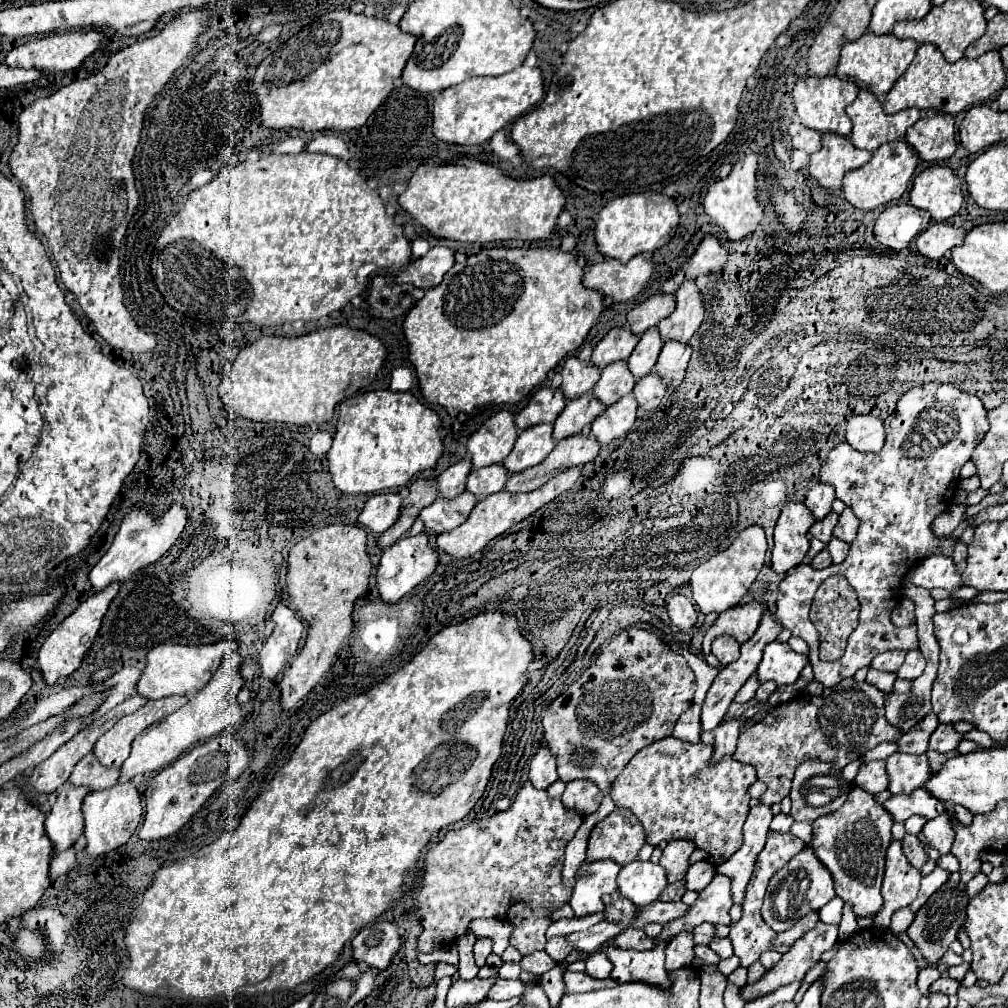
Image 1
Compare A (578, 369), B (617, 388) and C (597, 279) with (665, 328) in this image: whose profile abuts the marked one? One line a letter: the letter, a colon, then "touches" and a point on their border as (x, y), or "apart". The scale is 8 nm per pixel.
A: apart
B: apart
C: apart

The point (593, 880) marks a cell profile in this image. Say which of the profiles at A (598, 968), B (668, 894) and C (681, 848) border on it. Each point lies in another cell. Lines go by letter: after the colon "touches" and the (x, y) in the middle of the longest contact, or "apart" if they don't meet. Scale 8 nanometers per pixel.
A: apart
B: apart
C: apart

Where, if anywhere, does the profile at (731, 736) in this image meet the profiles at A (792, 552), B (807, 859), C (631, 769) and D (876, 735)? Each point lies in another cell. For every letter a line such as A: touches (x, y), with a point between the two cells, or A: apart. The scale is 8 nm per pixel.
A: apart
B: apart
C: touches (720, 758)
D: touches (736, 742)

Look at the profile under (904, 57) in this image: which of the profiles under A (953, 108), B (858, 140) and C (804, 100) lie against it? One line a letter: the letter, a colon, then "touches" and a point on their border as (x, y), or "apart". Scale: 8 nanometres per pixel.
A: touches (903, 72)
B: touches (871, 92)
C: touches (847, 80)

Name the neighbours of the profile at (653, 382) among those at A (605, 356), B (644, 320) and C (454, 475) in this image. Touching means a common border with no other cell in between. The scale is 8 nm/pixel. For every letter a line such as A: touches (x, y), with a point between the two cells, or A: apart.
A: apart
B: apart
C: apart

